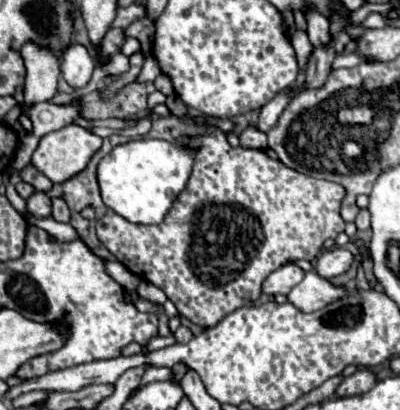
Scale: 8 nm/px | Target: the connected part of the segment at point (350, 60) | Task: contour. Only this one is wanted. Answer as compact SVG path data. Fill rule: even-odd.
M352 52L352 54L346 54L346 56L338 56L332 64L332 70L336 68L352 68L352 66L358 66L360 62L368 62L368 58L364 54L358 54L358 52Z

